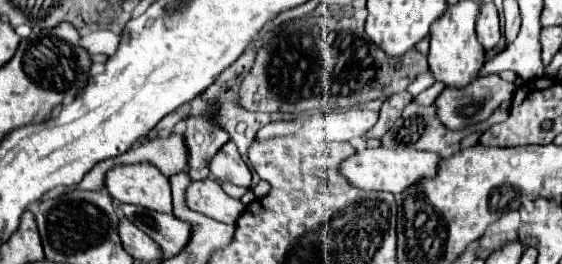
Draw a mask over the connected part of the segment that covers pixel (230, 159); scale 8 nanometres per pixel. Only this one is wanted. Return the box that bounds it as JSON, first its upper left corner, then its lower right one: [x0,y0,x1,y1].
[212,141,252,187]

